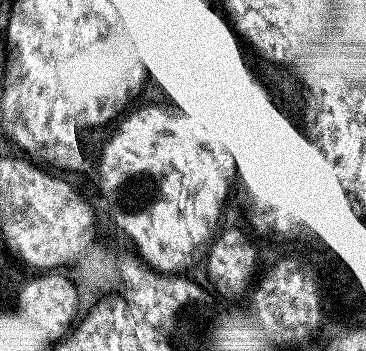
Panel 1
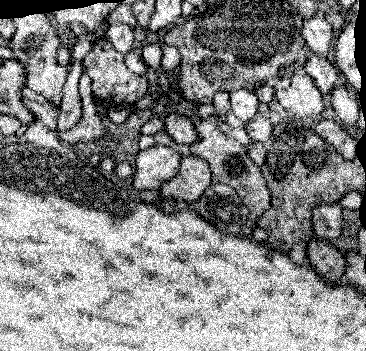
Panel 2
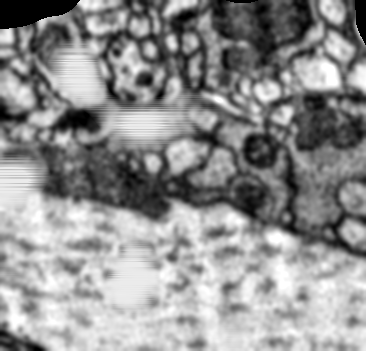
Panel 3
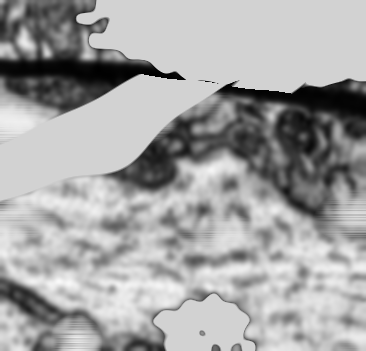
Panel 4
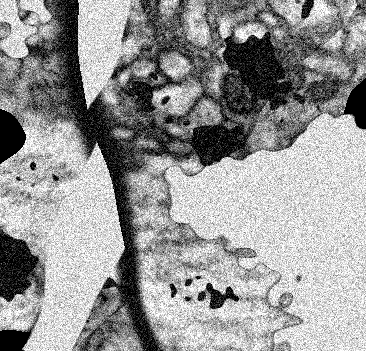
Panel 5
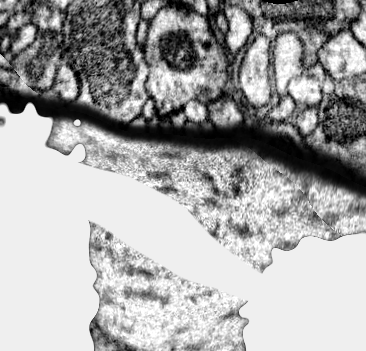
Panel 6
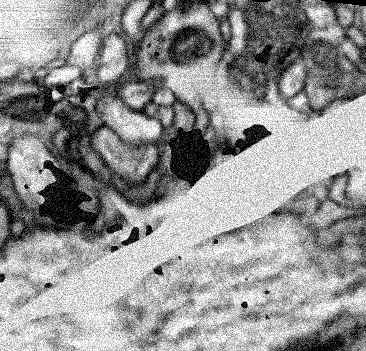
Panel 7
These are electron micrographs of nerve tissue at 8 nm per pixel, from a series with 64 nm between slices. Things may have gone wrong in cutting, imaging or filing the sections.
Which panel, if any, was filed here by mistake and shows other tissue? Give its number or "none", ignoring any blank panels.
1

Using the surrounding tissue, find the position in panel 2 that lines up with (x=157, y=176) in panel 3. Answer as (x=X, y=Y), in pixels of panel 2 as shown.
(x=129, y=182)

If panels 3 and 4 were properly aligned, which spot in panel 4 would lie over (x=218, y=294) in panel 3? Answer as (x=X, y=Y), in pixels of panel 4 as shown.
(x=216, y=265)

